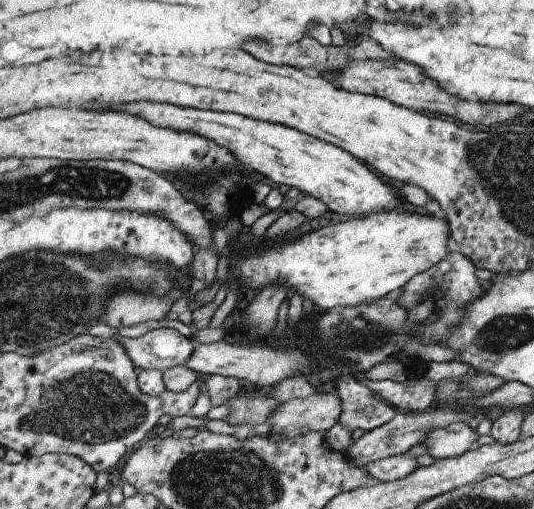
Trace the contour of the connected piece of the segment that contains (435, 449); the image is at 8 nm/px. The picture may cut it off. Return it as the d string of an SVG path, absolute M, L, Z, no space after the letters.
M458 422L447 427L433 428L425 439L421 440L421 444L432 458L445 459L458 457L477 437L473 423Z

